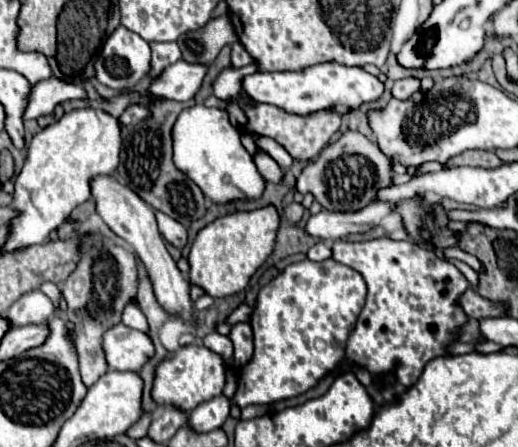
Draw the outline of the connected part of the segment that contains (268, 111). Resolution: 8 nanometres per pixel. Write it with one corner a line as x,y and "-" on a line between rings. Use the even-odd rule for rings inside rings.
258,104
256,108
246,108
242,106
246,116
248,116
248,132
256,132
262,136
270,136
274,138
280,146
286,148
286,152
296,158
296,160
312,160
320,154
320,150
330,142
332,134
340,128
340,116
334,114
332,110
320,110
318,114
308,114
306,118
298,116
298,114
286,114
282,108
278,106
270,106
270,104

